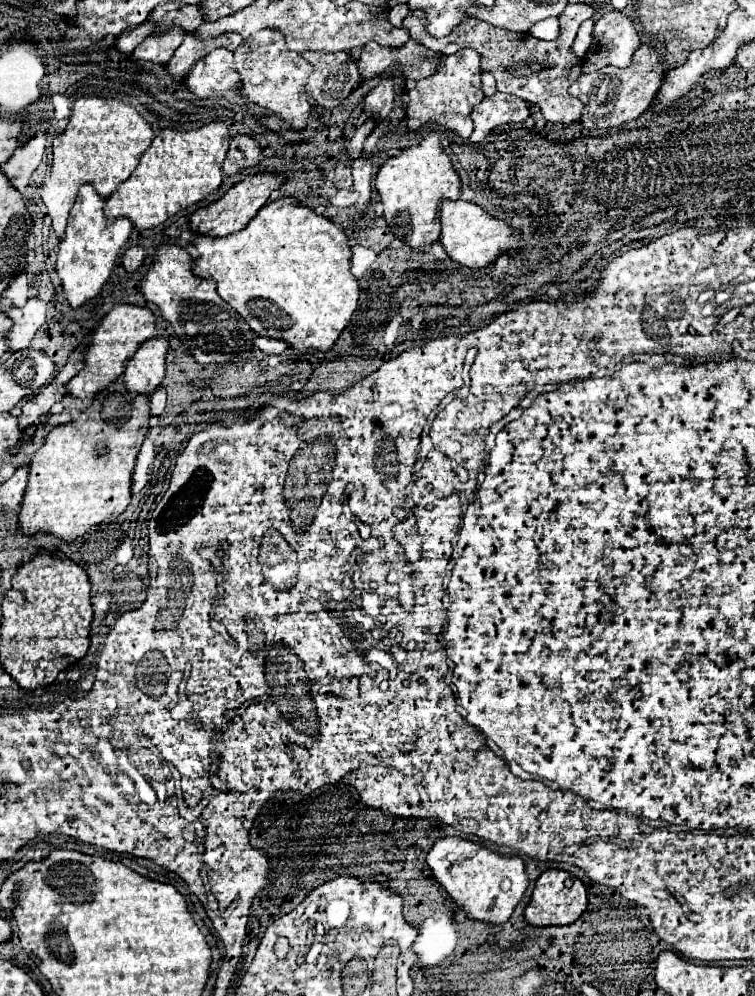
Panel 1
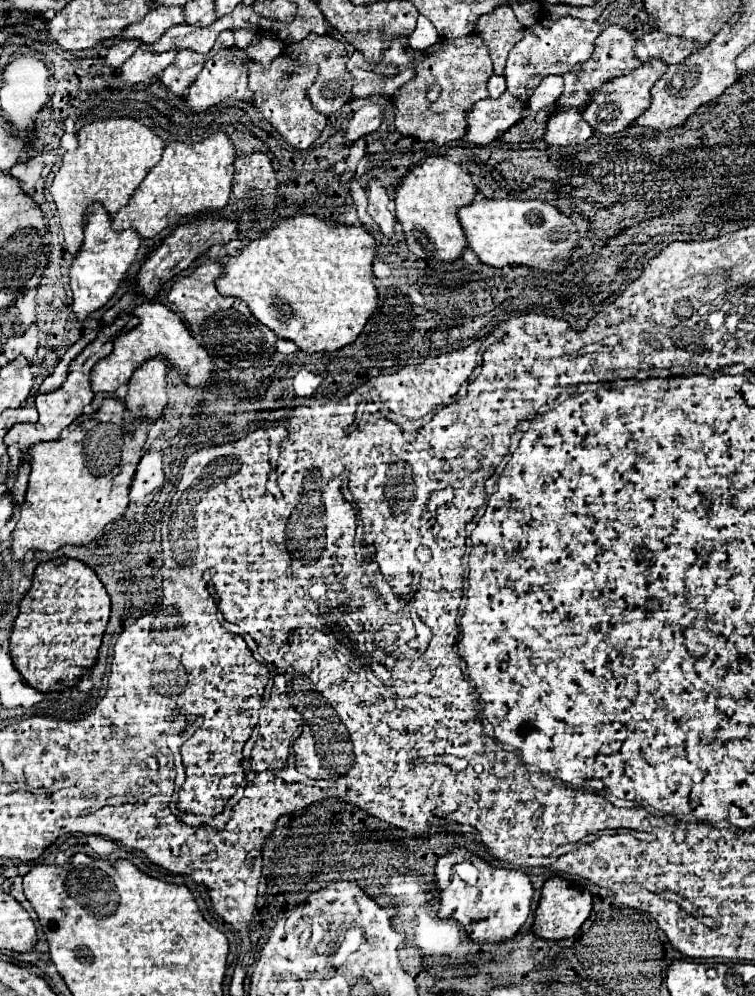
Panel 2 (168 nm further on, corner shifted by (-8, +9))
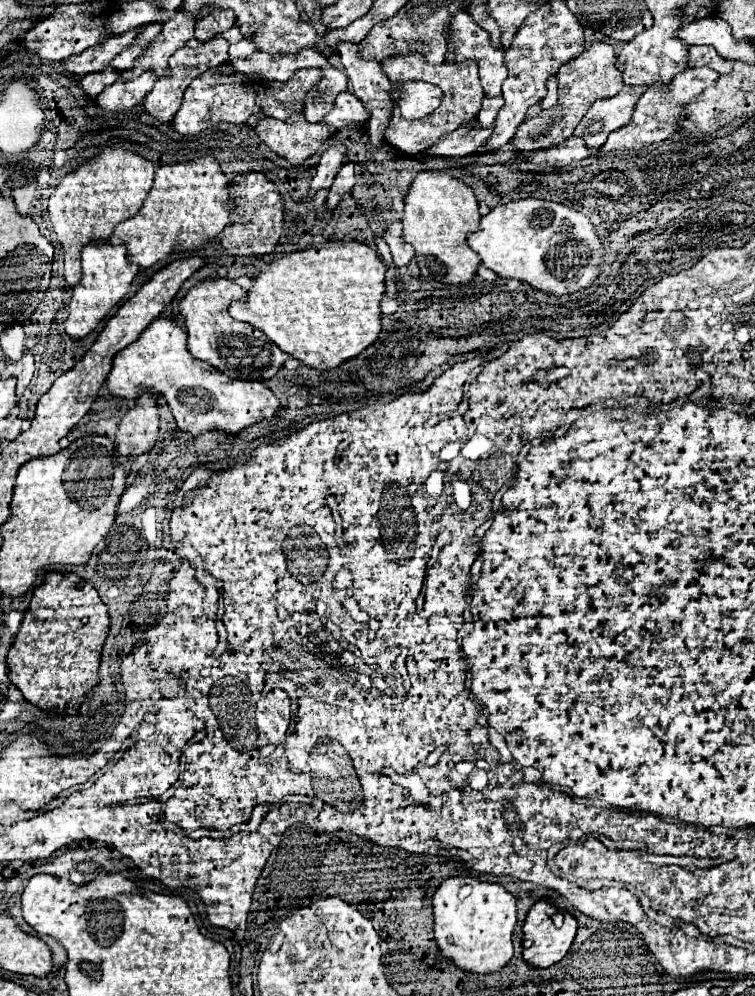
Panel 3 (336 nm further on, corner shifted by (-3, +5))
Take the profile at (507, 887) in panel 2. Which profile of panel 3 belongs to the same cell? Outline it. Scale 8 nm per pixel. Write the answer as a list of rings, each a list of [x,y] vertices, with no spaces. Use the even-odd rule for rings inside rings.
[[[451,877],[445,879],[435,895],[433,895],[433,933],[435,933],[435,943],[441,951],[441,957],[451,961],[455,967],[459,967],[465,973],[497,973],[501,971],[513,957],[513,929],[517,923],[517,907],[515,907],[515,897],[505,891],[505,887],[497,883],[481,883],[471,877]],[[463,885],[471,885],[473,891],[467,899],[457,899],[457,893]]]

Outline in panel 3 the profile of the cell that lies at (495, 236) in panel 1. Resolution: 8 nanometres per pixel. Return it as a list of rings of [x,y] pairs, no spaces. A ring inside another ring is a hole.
[[[519,199],[509,201],[505,205],[495,207],[489,215],[481,217],[479,229],[467,237],[469,247],[481,255],[483,265],[495,271],[499,277],[517,279],[523,283],[529,283],[531,287],[547,293],[547,295],[571,295],[575,291],[587,289],[593,285],[593,281],[601,275],[601,263],[603,253],[595,253],[595,249],[589,249],[589,233],[593,233],[593,223],[587,215],[567,209],[561,203],[545,201],[545,199]]]

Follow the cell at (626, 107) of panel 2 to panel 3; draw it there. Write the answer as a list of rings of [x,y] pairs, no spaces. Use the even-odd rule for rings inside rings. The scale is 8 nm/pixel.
[[[635,85],[635,87],[623,87],[621,93],[617,93],[615,97],[611,99],[599,99],[591,105],[591,109],[585,113],[585,119],[581,119],[581,123],[575,127],[575,137],[581,137],[585,141],[585,145],[589,149],[601,149],[601,145],[605,143],[607,135],[619,127],[625,127],[629,121],[631,121],[631,115],[633,115],[633,109],[635,109],[635,103],[637,99],[647,91],[645,85]]]

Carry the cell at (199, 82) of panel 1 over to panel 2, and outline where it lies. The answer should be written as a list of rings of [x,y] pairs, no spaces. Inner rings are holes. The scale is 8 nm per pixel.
[[[228,47],[218,51],[214,57],[210,57],[202,71],[198,73],[196,81],[190,85],[186,101],[194,111],[204,111],[212,105],[224,103],[228,99],[236,99],[236,101],[250,101],[252,99],[252,91],[248,89],[248,59],[244,49],[240,47]]]

